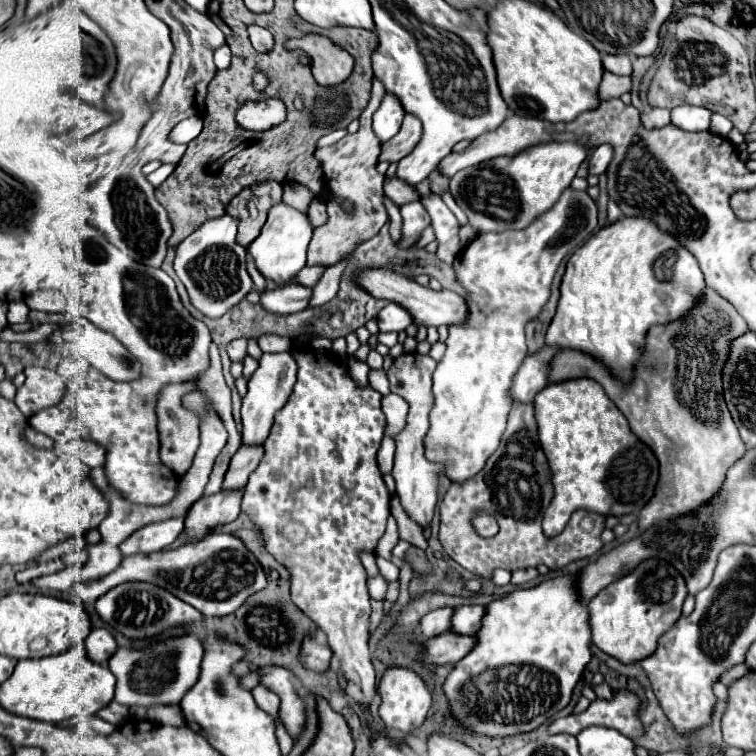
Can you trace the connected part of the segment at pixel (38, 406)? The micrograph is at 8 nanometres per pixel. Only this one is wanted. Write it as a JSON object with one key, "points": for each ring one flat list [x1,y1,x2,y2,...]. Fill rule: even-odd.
{"points":[[27,367,27,381,17,389,15,405,25,417,59,403,67,391,67,383,55,371,43,367]]}

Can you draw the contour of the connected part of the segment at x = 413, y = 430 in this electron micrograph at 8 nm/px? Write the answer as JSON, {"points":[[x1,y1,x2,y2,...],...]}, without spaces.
{"points":[[403,353,393,361,393,367,387,371,389,383,391,383,391,393,401,395,409,403,409,413,407,413,407,425,405,429,395,437,397,451,395,451,395,467,391,471,397,487,397,497,401,499,401,505,405,513,421,527,427,529,433,511,437,505,437,477,443,475,443,467,429,463,425,459,425,449,423,449,423,439,429,429,429,411,431,411,431,375,435,371,437,363,429,355,419,355,419,353]]}

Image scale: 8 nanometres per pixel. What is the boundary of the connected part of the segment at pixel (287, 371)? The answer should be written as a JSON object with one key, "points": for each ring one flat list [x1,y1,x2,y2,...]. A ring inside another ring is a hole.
{"points":[[263,353,255,375,247,383,247,395,243,397,243,407,241,407,243,443,263,443,267,439,269,429,273,425,273,417,287,403,295,381,297,381,297,363,291,353]]}

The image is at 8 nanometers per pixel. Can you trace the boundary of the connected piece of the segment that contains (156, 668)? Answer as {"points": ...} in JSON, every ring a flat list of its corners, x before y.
{"points":[[197,635,167,637,157,643,151,643,145,649,119,647,117,653,109,659,109,669,117,679,115,701,121,705,179,705,183,695,197,683,199,665,203,659,203,645]]}

